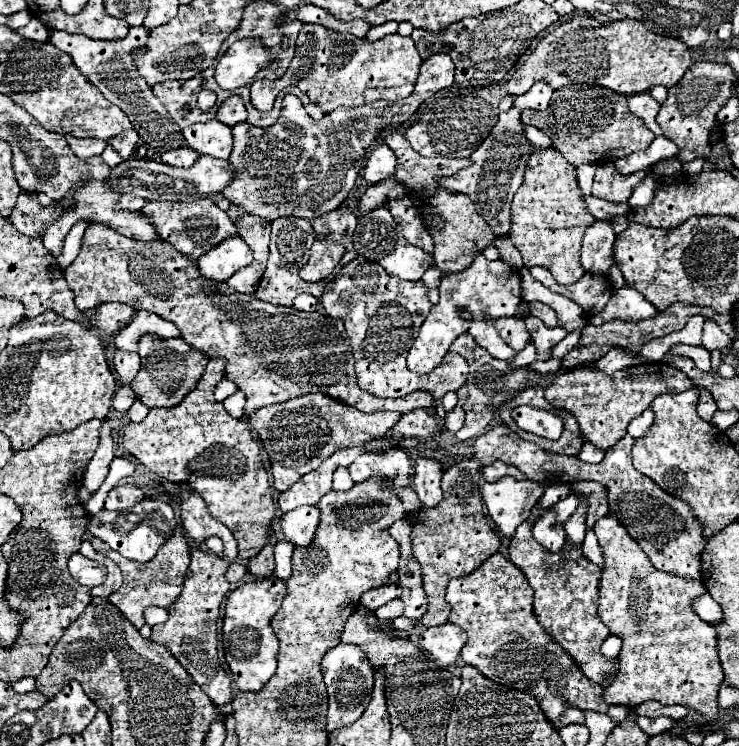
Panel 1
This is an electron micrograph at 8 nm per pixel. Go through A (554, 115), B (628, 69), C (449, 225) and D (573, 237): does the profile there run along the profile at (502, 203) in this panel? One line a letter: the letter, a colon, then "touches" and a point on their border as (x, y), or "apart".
A: touches (535, 109)
B: touches (534, 83)
C: touches (474, 207)
D: touches (517, 191)

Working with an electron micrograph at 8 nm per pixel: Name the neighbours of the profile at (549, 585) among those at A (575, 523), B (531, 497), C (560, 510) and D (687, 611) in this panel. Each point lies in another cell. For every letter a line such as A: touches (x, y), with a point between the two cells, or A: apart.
A: touches (573, 543)
B: touches (519, 525)
C: touches (541, 543)
D: touches (597, 604)

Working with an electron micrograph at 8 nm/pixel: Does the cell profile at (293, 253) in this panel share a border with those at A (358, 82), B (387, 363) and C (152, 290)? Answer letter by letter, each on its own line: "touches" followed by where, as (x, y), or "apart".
A: apart
B: touches (323, 290)
C: touches (270, 302)

